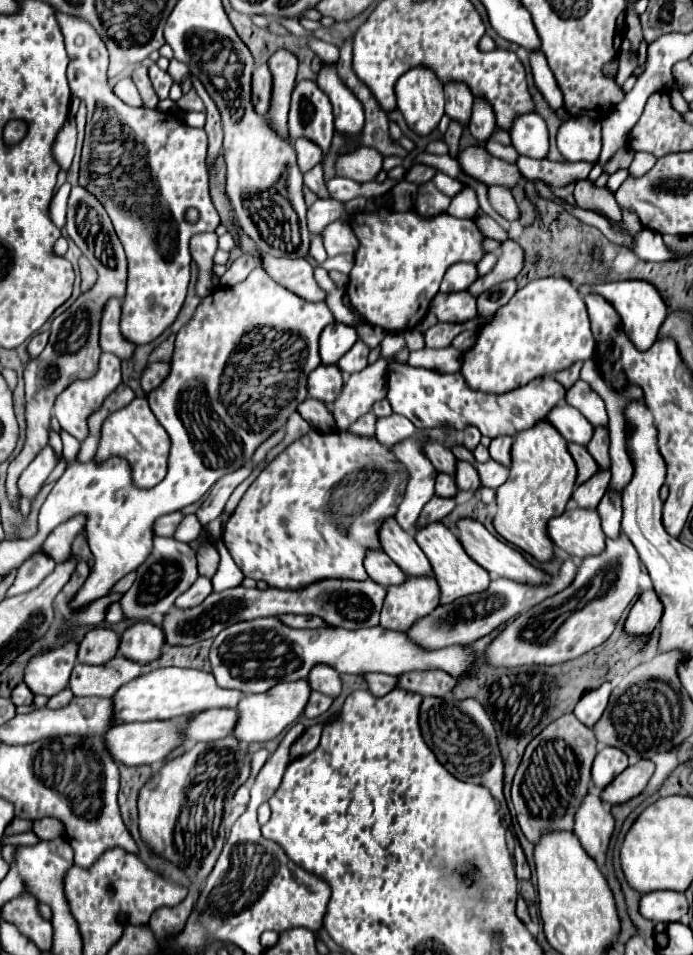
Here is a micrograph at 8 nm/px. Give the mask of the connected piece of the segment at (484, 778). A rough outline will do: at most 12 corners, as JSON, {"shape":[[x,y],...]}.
{"shape":[[425,697],[421,733],[459,781],[505,803],[503,757],[475,699]]}

